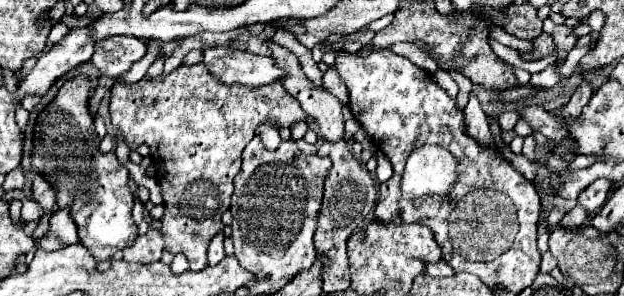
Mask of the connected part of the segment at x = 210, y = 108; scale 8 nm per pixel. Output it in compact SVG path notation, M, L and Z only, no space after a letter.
M203 63L185 67L181 65L167 77L155 81L141 79L135 85L117 83L111 89L111 121L117 131L123 131L129 149L137 149L147 143L157 169L157 183L163 189L163 239L165 251L171 255L183 253L189 261L191 271L203 271L207 267L207 247L211 239L223 231L221 215L229 209L233 179L241 171L241 153L255 135L255 127L265 119L279 119L283 127L291 127L295 121L305 121L307 113L299 107L299 101L287 93L281 83L263 87L247 85L225 85L207 71Z

